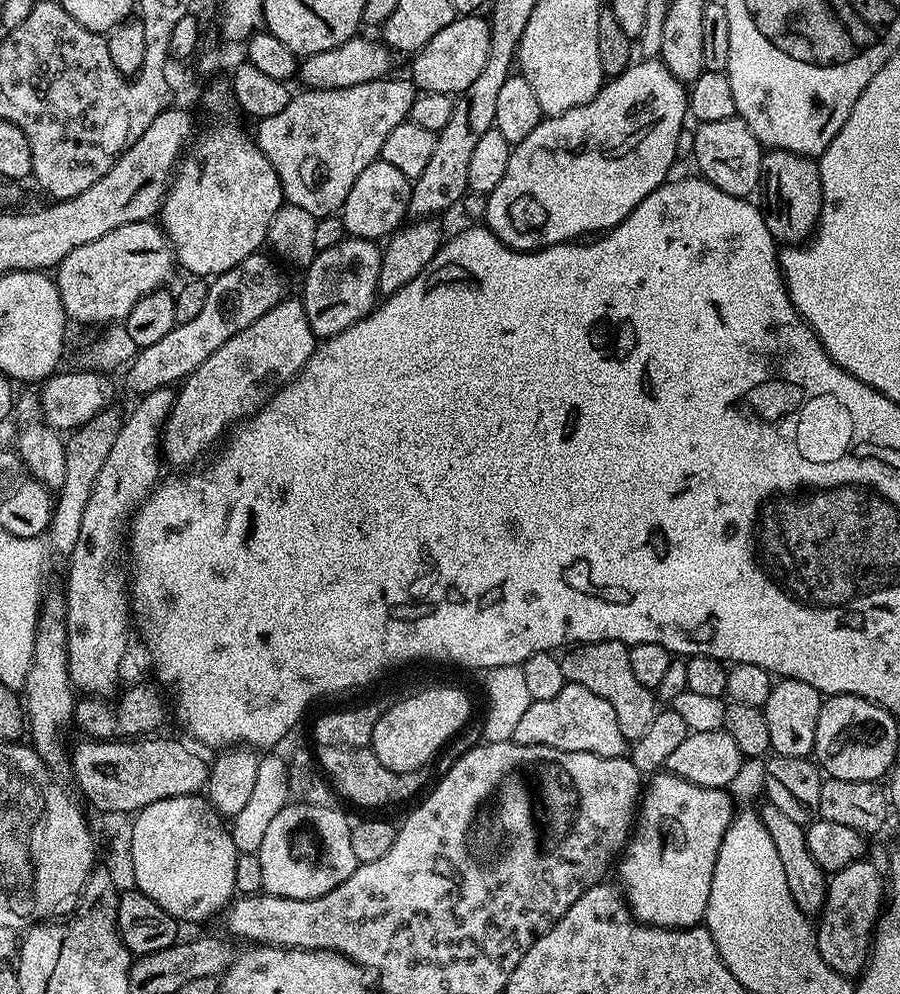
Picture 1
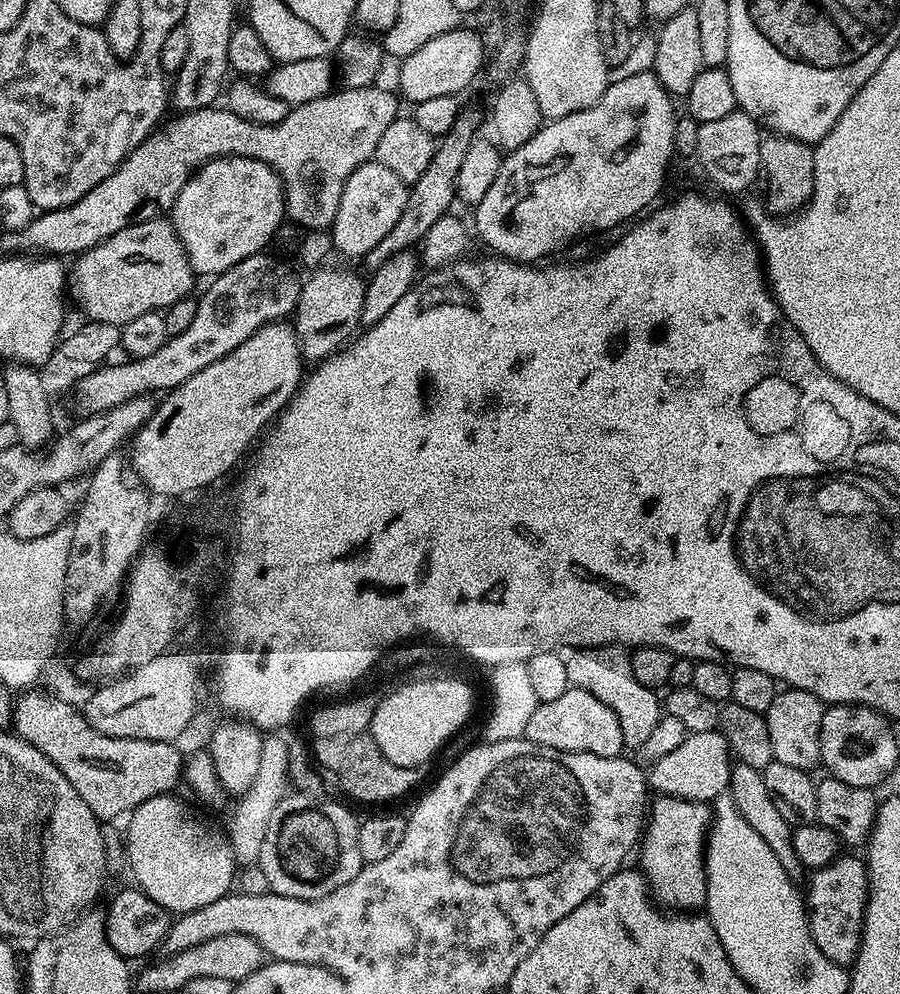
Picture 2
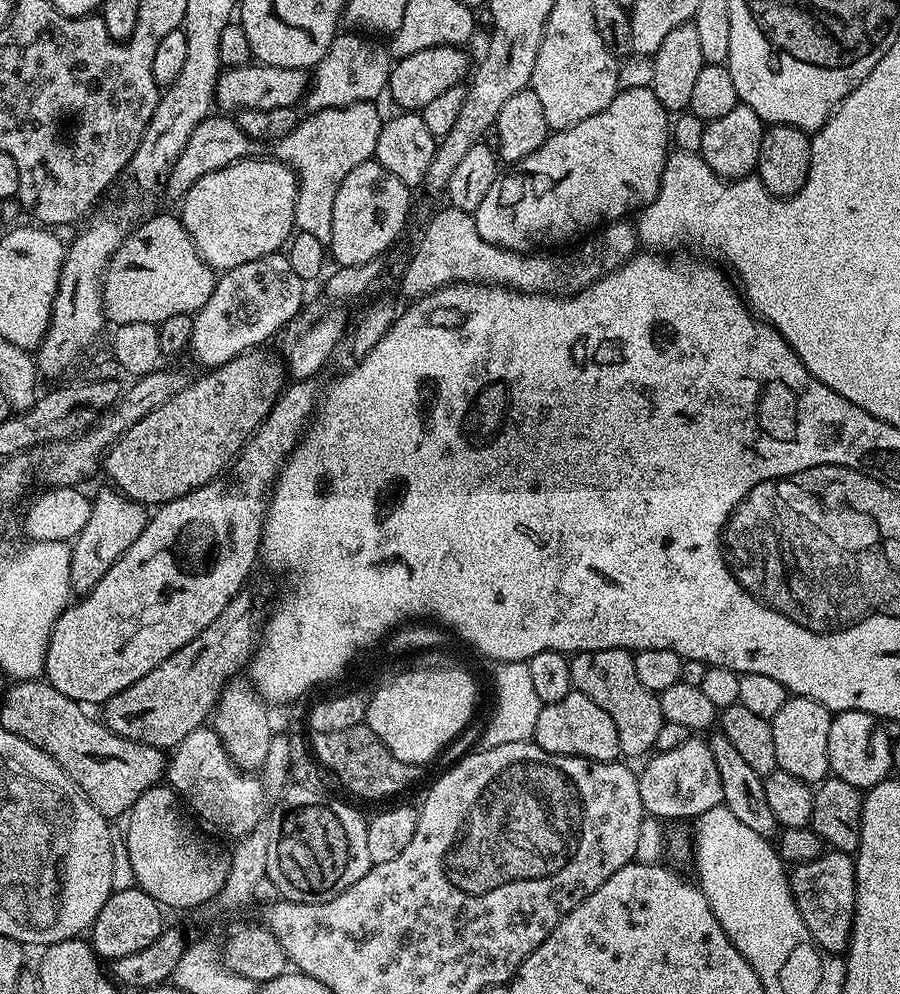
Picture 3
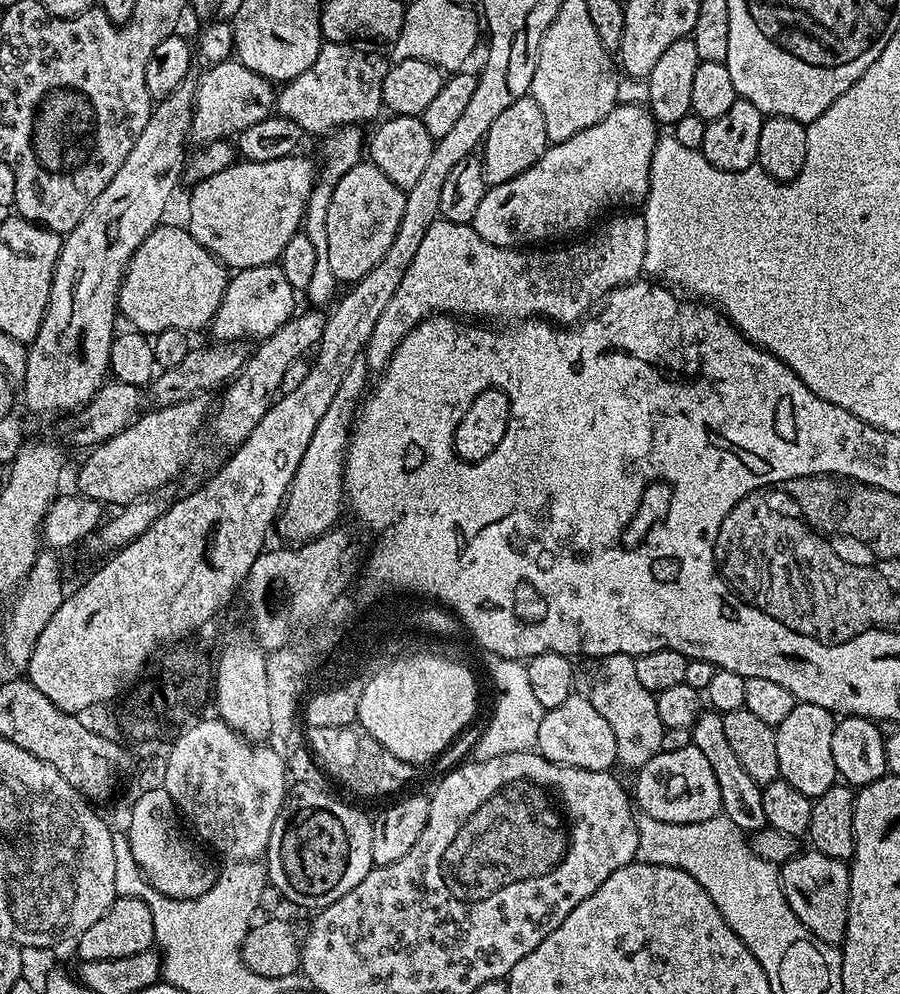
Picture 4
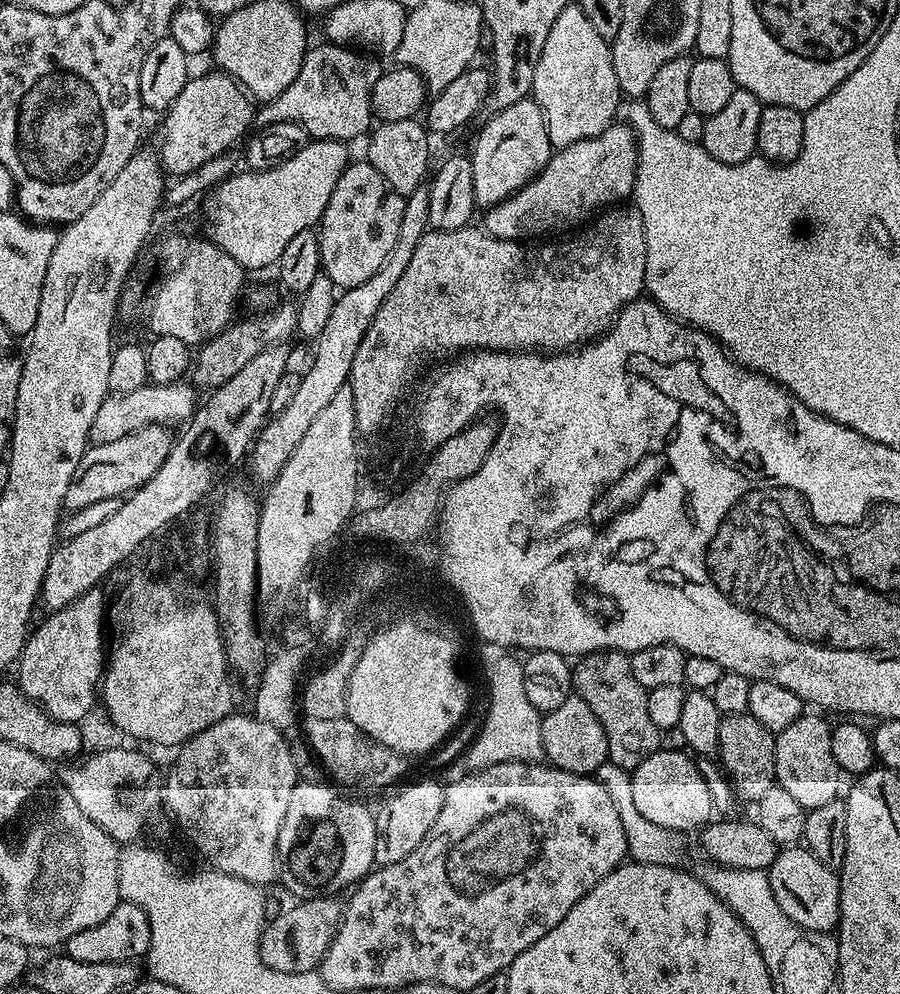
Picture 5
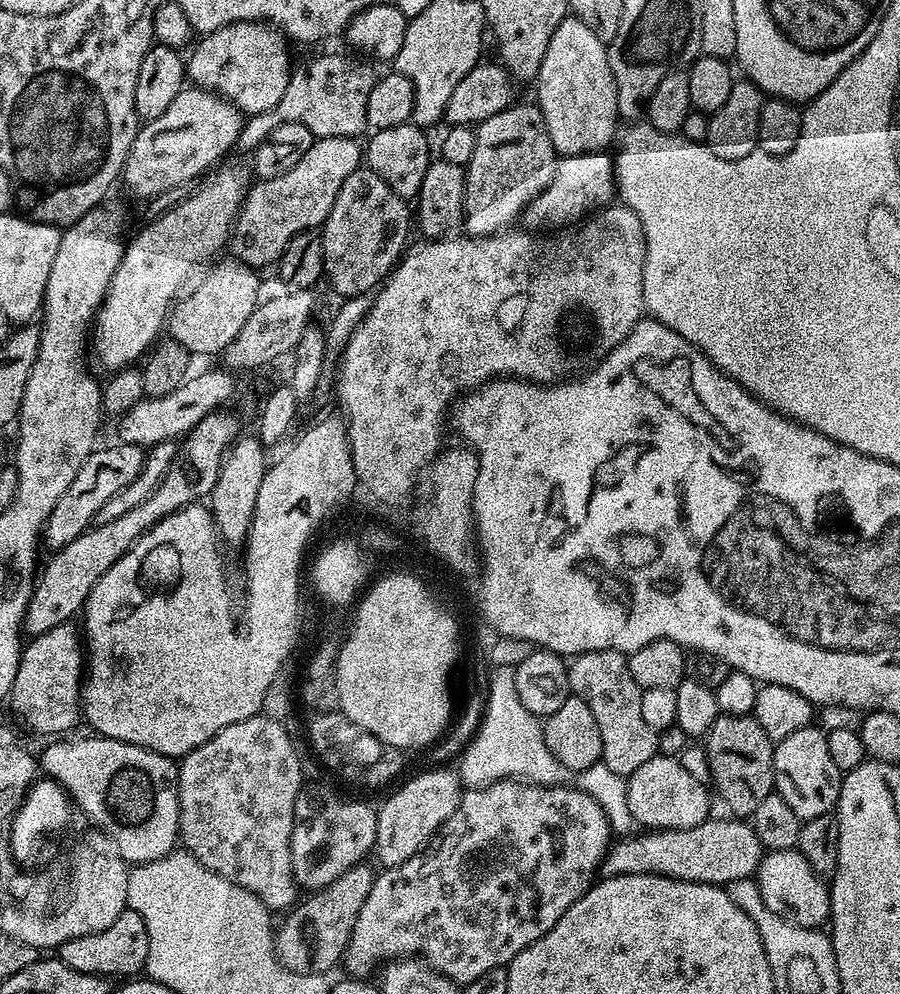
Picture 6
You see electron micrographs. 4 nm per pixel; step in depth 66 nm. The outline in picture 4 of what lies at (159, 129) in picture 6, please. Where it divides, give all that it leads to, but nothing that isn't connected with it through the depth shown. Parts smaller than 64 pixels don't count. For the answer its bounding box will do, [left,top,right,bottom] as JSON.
[190,58,278,146]

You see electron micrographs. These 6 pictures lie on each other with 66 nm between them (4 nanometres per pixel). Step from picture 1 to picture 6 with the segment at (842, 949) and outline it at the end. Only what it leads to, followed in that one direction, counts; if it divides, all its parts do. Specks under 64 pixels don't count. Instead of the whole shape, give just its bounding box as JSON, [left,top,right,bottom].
[754,848,832,929]

